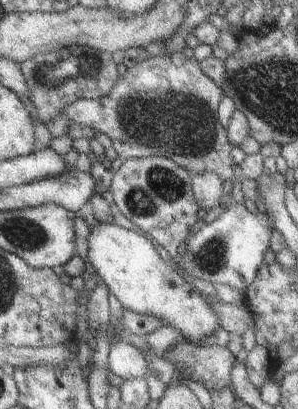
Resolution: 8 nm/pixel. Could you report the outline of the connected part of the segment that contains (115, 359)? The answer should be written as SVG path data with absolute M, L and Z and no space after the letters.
M127 338L112 344L108 353L108 369L123 379L146 377L148 366L141 350L132 345Z

